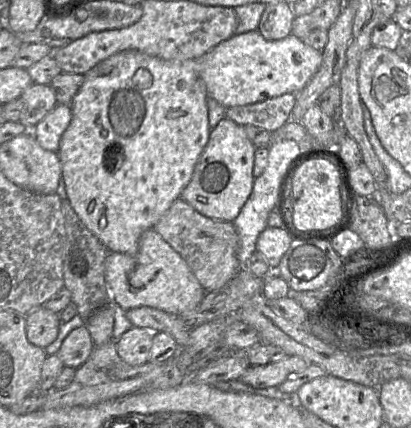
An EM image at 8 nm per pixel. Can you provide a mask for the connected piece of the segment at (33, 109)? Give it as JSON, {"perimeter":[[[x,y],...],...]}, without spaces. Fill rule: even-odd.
{"perimeter":[[[32,83],[20,98],[24,107],[19,122],[32,130],[58,104],[49,84]]]}

